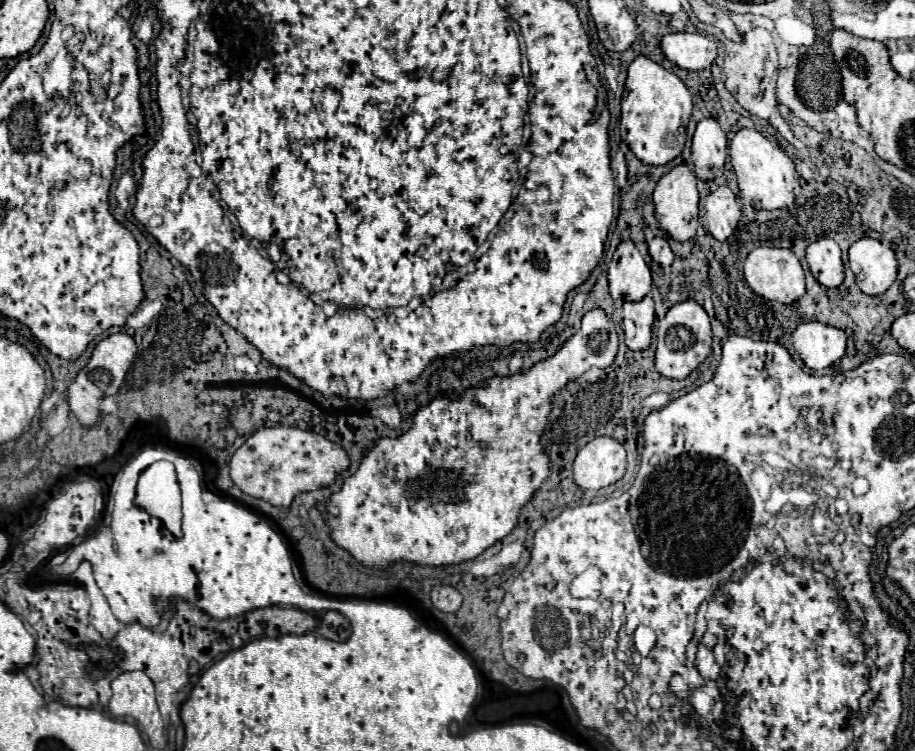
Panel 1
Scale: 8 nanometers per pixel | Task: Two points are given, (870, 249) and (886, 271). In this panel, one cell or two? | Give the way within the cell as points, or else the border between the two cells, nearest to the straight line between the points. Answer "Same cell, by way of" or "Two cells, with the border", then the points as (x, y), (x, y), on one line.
Same cell, by way of (874, 263)

